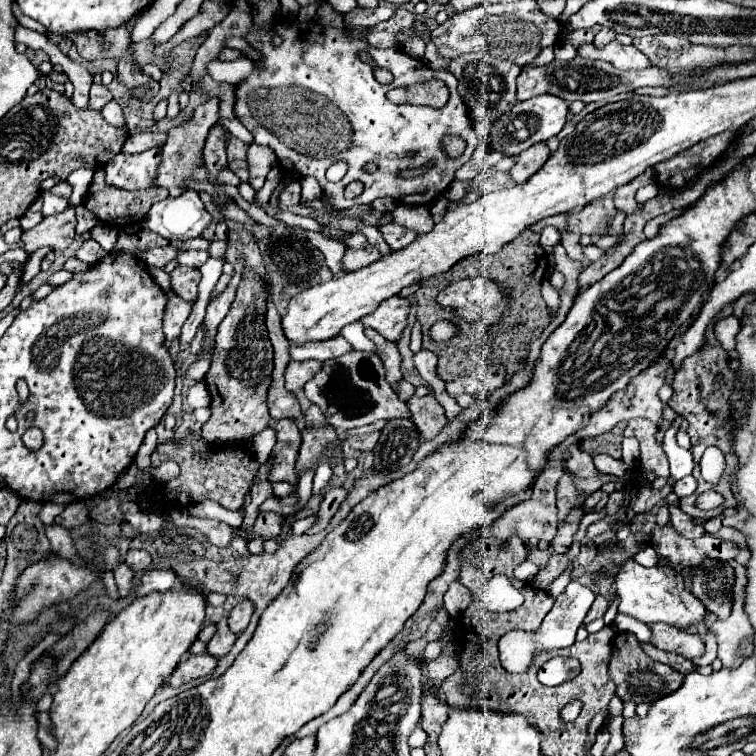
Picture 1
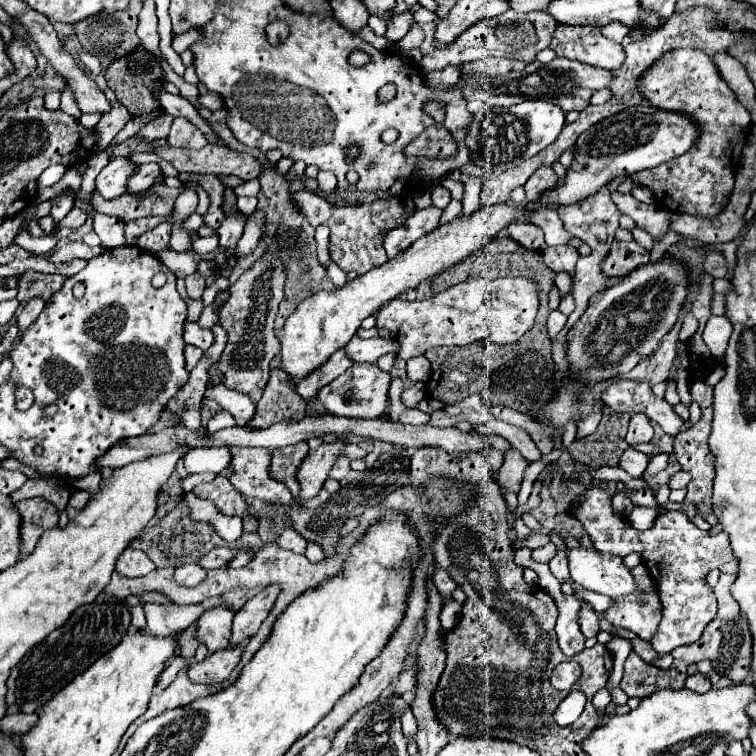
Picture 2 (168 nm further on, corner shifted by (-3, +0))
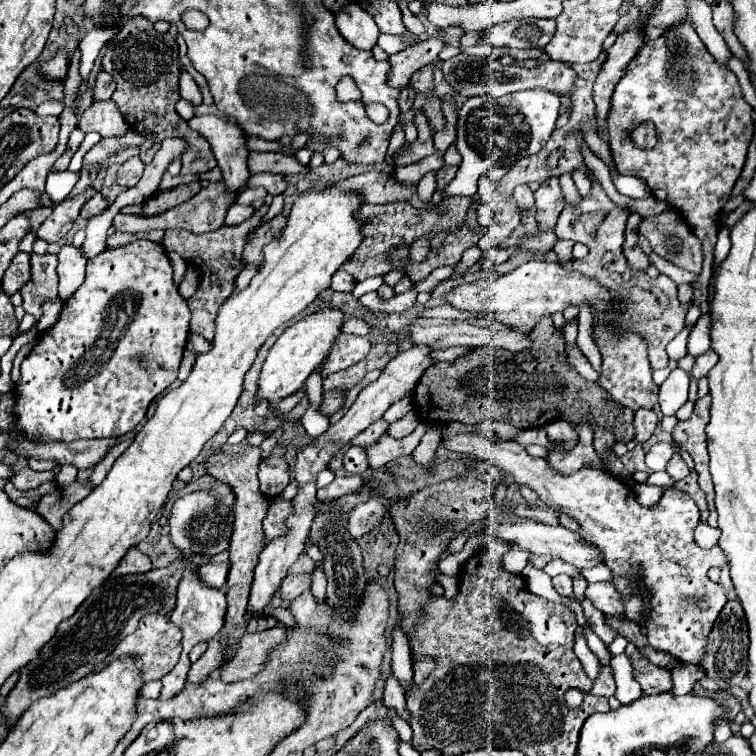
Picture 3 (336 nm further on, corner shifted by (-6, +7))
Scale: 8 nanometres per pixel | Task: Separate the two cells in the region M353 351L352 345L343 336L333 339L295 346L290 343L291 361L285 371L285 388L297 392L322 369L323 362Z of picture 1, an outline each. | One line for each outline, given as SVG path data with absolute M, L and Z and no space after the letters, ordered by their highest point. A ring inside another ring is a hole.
M336 336L333 339L309 343L304 346L295 346L290 343L291 361L318 360L327 362L353 351L352 345L343 336Z
M318 360L289 361L285 371L285 388L289 392L297 392L314 378L322 369L323 363Z

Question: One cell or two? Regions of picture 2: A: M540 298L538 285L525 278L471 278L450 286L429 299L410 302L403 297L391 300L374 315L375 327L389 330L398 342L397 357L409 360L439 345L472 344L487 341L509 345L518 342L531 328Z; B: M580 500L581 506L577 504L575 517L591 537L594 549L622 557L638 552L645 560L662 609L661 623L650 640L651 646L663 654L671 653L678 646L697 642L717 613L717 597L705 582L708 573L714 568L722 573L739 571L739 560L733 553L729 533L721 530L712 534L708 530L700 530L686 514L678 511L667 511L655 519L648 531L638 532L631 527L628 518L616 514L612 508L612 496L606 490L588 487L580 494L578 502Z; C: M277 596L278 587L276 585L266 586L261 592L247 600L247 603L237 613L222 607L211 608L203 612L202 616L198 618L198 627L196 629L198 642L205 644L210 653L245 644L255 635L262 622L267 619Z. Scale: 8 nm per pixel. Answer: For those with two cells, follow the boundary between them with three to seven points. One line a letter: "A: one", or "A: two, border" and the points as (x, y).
A: one
B: one
C: two, border (235, 613), (232, 618), (230, 646)

